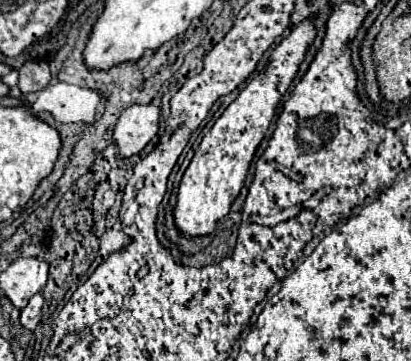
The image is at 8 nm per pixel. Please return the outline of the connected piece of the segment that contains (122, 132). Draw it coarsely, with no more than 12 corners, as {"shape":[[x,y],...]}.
{"shape":[[131,105],[115,125],[119,157],[137,155],[159,131],[159,105]]}

